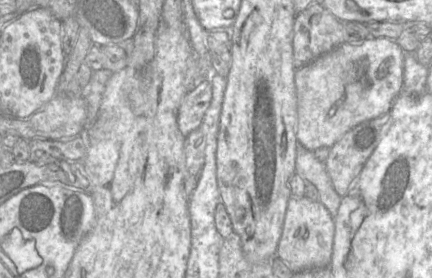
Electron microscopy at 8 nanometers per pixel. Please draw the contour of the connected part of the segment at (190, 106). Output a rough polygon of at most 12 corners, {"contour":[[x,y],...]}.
{"contour":[[204,79],[182,99],[178,127],[184,137],[199,128],[212,99]]}

